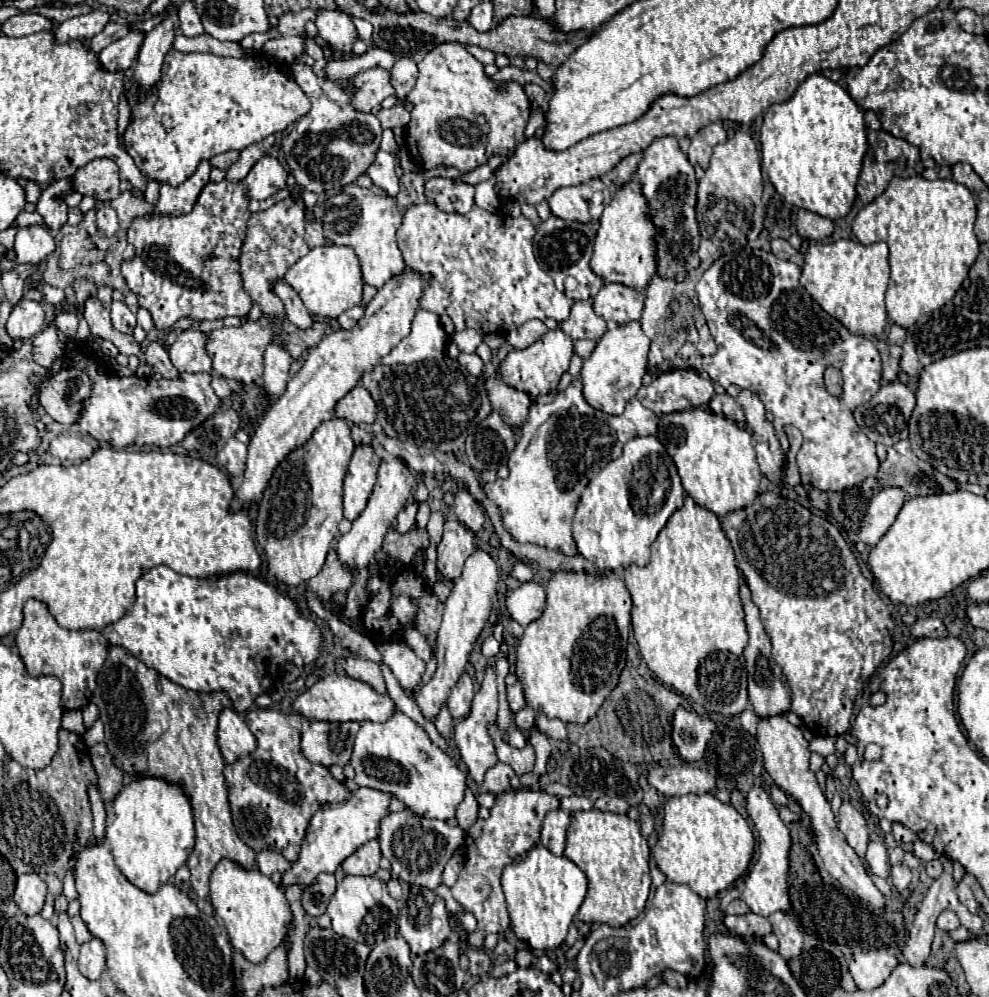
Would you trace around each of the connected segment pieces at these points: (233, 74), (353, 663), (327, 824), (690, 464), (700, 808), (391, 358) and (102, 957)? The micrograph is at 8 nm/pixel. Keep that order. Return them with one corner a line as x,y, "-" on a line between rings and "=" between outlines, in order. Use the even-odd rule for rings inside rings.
170,50
164,60
164,70
160,81
152,88
142,88
138,100
132,106
132,118
126,132
120,136
124,150
134,158
136,166
146,172
150,180
166,182
172,186
180,186
202,160
210,160
212,156
224,154
228,150
244,150
254,142
262,142
266,136
284,132
292,126
300,116
310,110
310,102
300,86
280,70
278,64
266,60
266,66
260,58
222,58
216,54
202,52
178,52
=
348,658
348,660
342,660
342,666
344,666
344,670
346,670
346,674
350,678
360,680
360,682
366,682
376,692
386,694
384,676
382,676
382,670
380,670
380,664
378,662
364,660
364,658
=
358,788
346,802
326,804
324,808
320,808
314,814
314,818
310,820
308,834
302,842
300,858
282,876
282,888
290,886
294,882
298,882
302,886
312,884
318,874
334,872
342,864
342,860
346,860
362,844
378,838
380,820
384,816
388,816
388,806
390,806
392,798
394,796
388,796
388,792
380,792
380,790
374,790
374,788
=
706,408
670,412
660,416
656,438
674,460
684,490
698,506
708,508
716,516
726,516
728,512
750,506
758,496
762,474
756,462
754,440
750,432
740,428
734,420
=
712,792
686,794
666,800
654,858
668,880
688,884
698,896
712,898
720,890
732,886
734,880
746,872
752,852
752,830
732,804
720,802
=
418,310
412,320
412,332
404,344
404,348
394,348
382,364
412,364
432,358
444,358
450,336
442,328
438,316
428,310
=
92,938
90,942
84,942
80,948
78,968
88,980
98,980
100,974
106,968
106,950
104,944
98,938

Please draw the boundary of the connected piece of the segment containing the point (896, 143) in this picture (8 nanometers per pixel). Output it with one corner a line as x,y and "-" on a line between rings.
870,130
868,132
868,152
864,156
864,166
860,172
858,186
856,186
858,198
864,204
868,204
888,188
888,184
894,176
910,178
910,176
920,176
922,172
924,172
924,166
920,162
920,154
918,154
916,146
912,146
906,140
896,138
884,130

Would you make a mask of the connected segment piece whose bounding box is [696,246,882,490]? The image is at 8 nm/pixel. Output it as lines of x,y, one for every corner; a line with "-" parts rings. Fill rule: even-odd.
746,246
720,256
704,272
696,286
700,310
706,316
708,328
718,346
716,354
702,358
704,370
722,388
738,384
740,388
748,388
760,396
766,410
774,414
776,438
784,452
788,452
790,448
784,426
796,426
802,432
804,442
796,454
802,484
806,484
808,480
808,484
818,490
846,490
862,484
868,476
874,476
878,472
874,442
868,440
868,436
860,430
860,426
852,418
852,410
858,404
870,400
872,394
880,388
880,354
872,340
850,334
836,318
826,316
826,312
810,298
810,294
800,286
798,280
800,268
788,260
776,258
772,252
-
826,366
836,366
844,376
842,400
830,396
824,388
822,374

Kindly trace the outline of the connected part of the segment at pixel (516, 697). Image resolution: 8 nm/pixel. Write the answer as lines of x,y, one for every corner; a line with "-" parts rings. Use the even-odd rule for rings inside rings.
516,682
513,686
506,687
507,701
513,713
518,712
525,706
525,698
522,684

